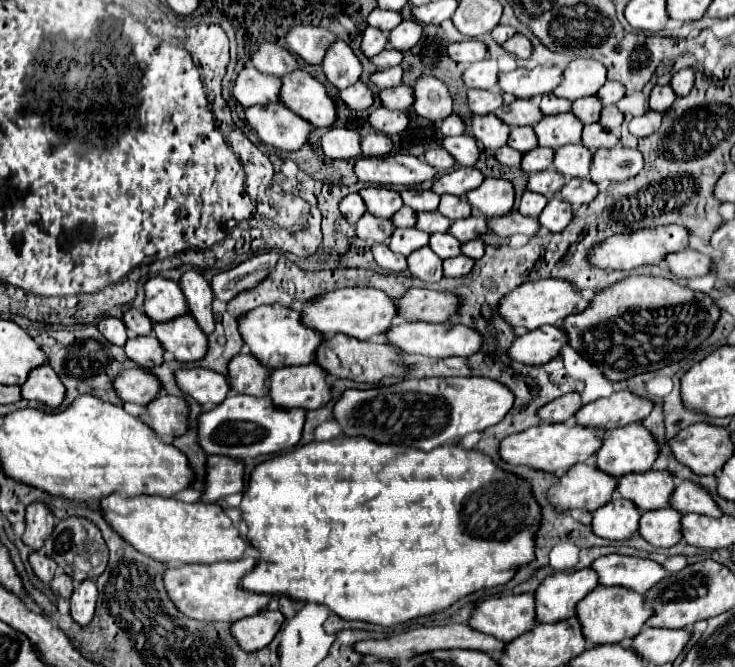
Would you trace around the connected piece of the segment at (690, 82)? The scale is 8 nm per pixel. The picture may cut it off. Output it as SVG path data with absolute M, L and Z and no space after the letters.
M686 67L686 69L678 71L678 73L674 73L670 85L672 85L672 89L674 89L680 97L682 97L682 95L688 95L690 89L694 87L694 71L692 71L692 67Z

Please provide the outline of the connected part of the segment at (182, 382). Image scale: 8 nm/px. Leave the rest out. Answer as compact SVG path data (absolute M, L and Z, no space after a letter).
M200 367L176 371L176 381L186 395L194 397L204 407L216 407L230 393L230 381L226 375Z

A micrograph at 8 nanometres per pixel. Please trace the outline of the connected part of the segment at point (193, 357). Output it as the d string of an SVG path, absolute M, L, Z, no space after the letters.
M182 315L154 325L154 335L162 343L164 351L170 351L174 359L182 363L200 361L208 351L208 337L192 315Z

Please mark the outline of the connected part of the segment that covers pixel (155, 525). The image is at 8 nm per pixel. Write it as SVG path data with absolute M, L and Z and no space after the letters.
M110 495L100 501L110 525L128 539L140 553L166 563L216 563L236 561L250 549L248 539L240 535L224 507L218 503L184 503L178 499L164 499L158 495L120 497Z

